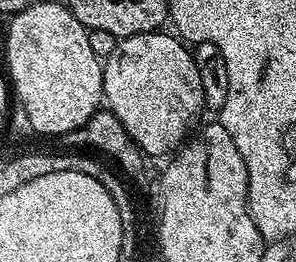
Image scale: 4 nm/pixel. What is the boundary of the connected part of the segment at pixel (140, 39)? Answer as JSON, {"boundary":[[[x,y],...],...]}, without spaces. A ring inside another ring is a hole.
{"boundary":[[[153,32],[119,39],[116,51],[102,66],[103,97],[107,105],[118,116],[136,145],[148,156],[164,154],[171,146],[179,147],[189,133],[188,125],[192,117],[202,110],[204,101],[195,57],[179,37],[164,33]]]}

